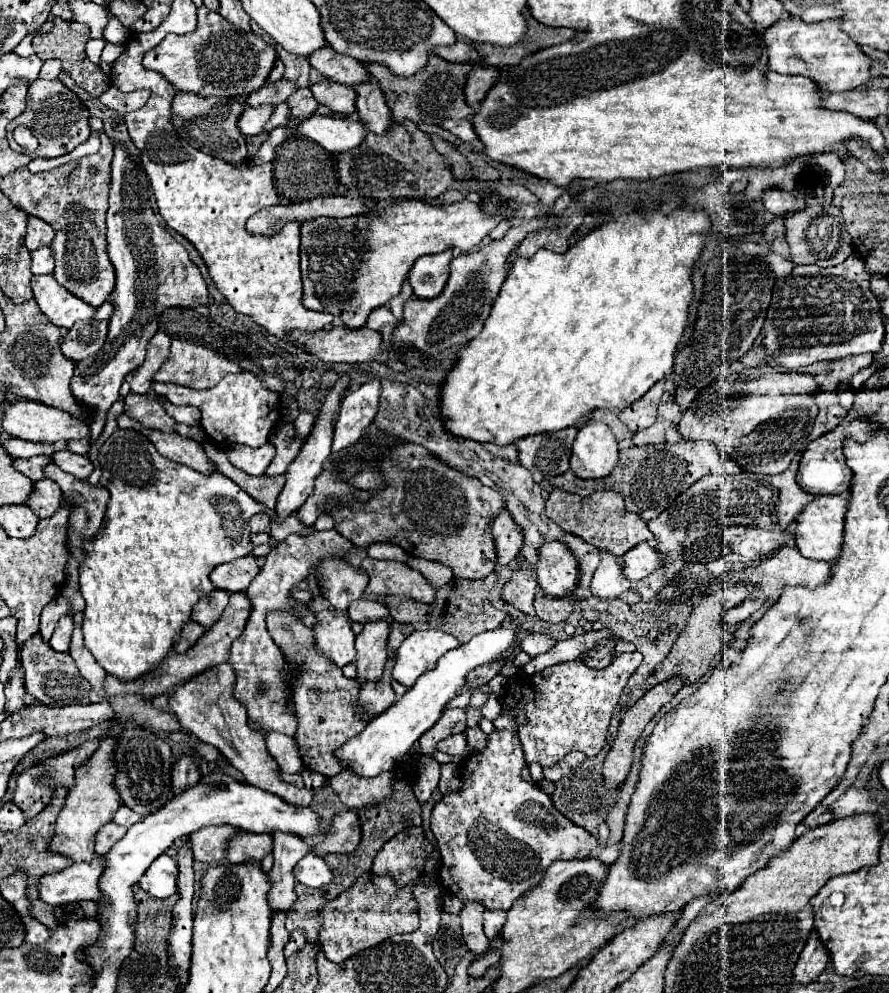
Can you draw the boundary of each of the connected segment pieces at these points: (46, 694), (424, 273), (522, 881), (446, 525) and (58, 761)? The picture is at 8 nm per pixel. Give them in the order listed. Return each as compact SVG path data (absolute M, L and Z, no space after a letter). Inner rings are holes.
M33 634L19 652L21 660L21 670L25 674L25 690L27 694L33 696L35 702L45 704L45 706L69 706L69 704L89 704L89 692L91 684L79 674L79 668L71 654L67 652L57 652L53 650L41 634Z
M441 252L441 254L429 254L421 256L411 272L409 282L413 286L413 294L419 298L435 298L441 294L441 288L445 286L449 278L449 262L453 260L453 252Z
M501 714L493 720L495 732L489 736L485 752L473 754L459 766L459 776L463 778L463 788L455 794L443 796L431 810L431 832L439 844L443 864L439 870L439 880L445 886L443 890L459 896L463 902L479 900L485 904L485 934L491 940L501 942L501 930L511 910L513 902L521 898L527 890L541 884L545 870L555 860L573 860L587 858L589 852L599 844L599 840L589 834L583 826L569 822L551 802L537 784L525 782L521 778L519 765L525 765L525 754L515 736L515 722L509 714Z
M405 442L391 448L379 466L387 476L385 490L375 492L369 502L329 506L327 512L333 514L337 532L353 540L355 546L369 546L373 542L397 544L409 556L449 566L457 578L485 578L487 570L497 566L491 520L505 506L497 490L489 490L477 478L441 464L421 444Z
M95 738L95 740L87 740L85 744L81 744L79 748L75 750L69 750L69 752L63 752L59 756L53 756L53 758L47 758L45 762L41 764L35 764L31 768L27 768L25 772L18 776L16 780L16 790L13 795L12 801L25 812L27 818L33 818L37 816L49 802L51 802L51 796L53 796L53 790L57 788L73 788L73 782L75 782L75 772L81 768L81 764L85 764L93 752L97 750L97 746L101 744L101 738Z

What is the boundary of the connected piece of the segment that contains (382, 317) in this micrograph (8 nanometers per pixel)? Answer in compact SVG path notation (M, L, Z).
M387 306L373 310L367 318L367 328L379 330L383 334L385 342L391 342L391 336L393 336L393 330L397 328L397 324L399 324L399 320L393 318L393 314L387 310Z

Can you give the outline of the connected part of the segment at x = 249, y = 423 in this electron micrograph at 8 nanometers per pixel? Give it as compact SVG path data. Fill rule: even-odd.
M239 372L239 374L227 374L227 376L225 376L225 378L223 378L223 380L221 380L221 382L217 384L217 386L213 386L213 388L207 388L207 390L193 390L193 388L187 388L187 386L177 386L177 384L153 384L153 390L155 390L157 394L161 394L161 396L165 396L165 398L167 398L167 400L169 400L171 404L175 404L177 406L179 405L197 406L197 408L201 410L201 427L203 428L203 430L205 430L206 434L214 434L209 436L209 438L213 438L214 442L219 442L219 440L221 440L221 442L227 442L227 444L247 444L247 446L253 446L253 448L257 448L257 446L261 446L261 444L265 444L265 442L269 440L269 430L271 430L271 428L273 428L273 426L277 424L277 420L279 420L279 394L277 394L277 392L273 392L273 390L269 390L269 388L265 386L265 382L263 382L263 378L261 378L261 376L257 376L257 374L253 374L253 372ZM239 374L241 374L241 376L239 376ZM237 376L239 376L239 378L243 378L243 380L247 382L247 386L235 386L235 384L237 384ZM249 384L251 384L251 386L249 386Z

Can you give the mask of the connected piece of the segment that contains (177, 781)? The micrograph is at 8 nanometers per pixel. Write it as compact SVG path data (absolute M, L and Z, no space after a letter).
M181 756L173 766L173 792L181 794L199 782L201 774L191 756Z

